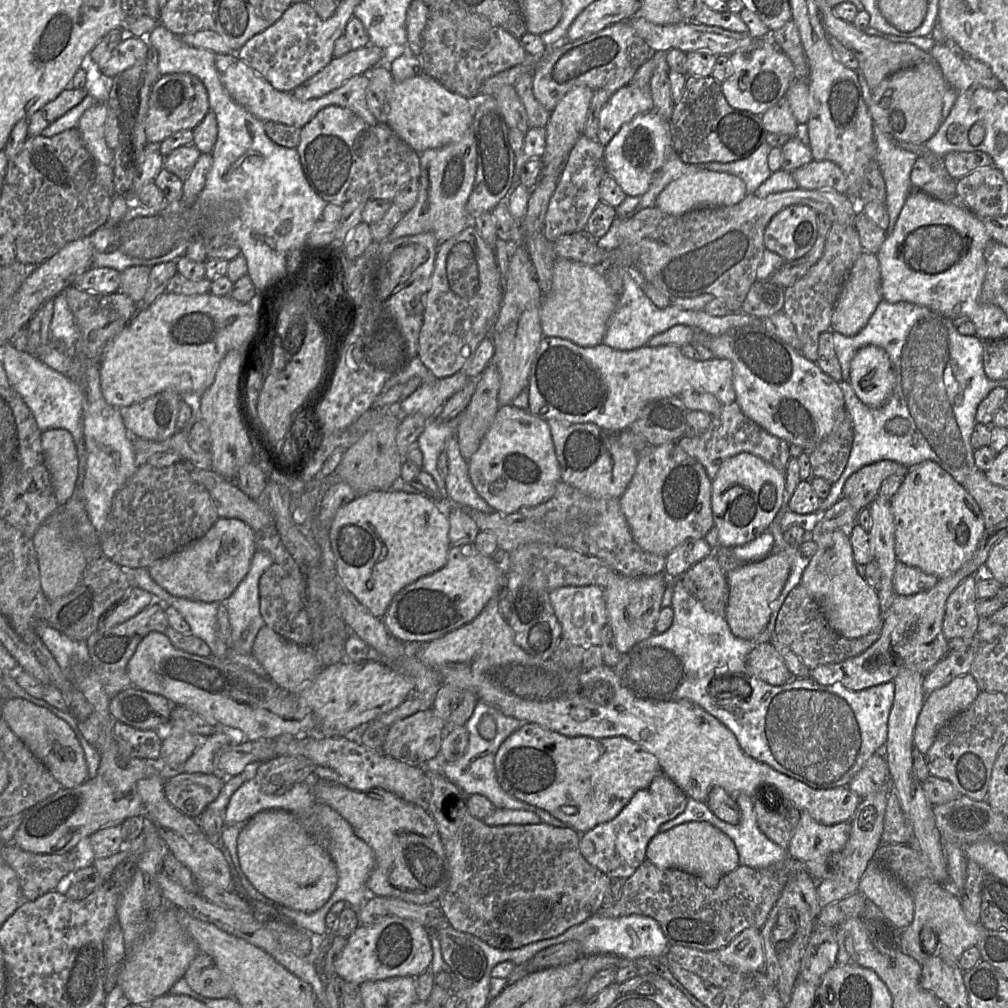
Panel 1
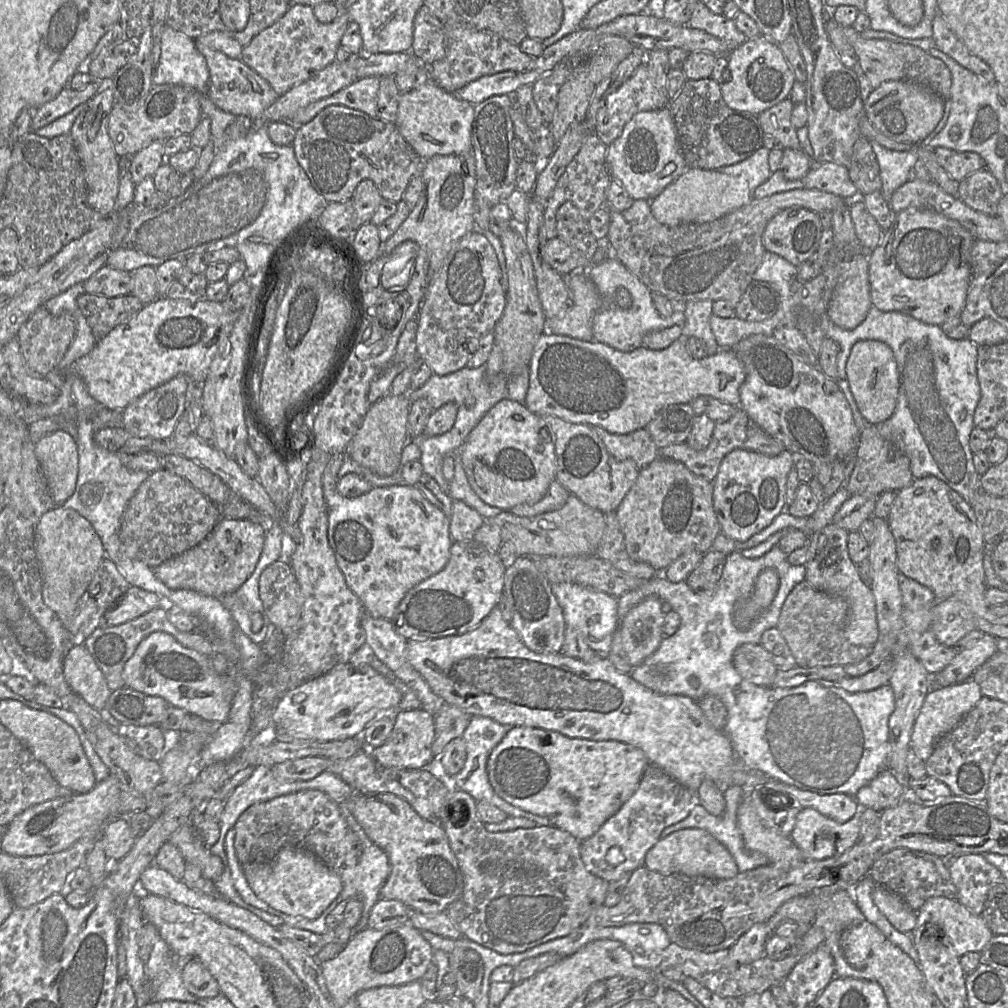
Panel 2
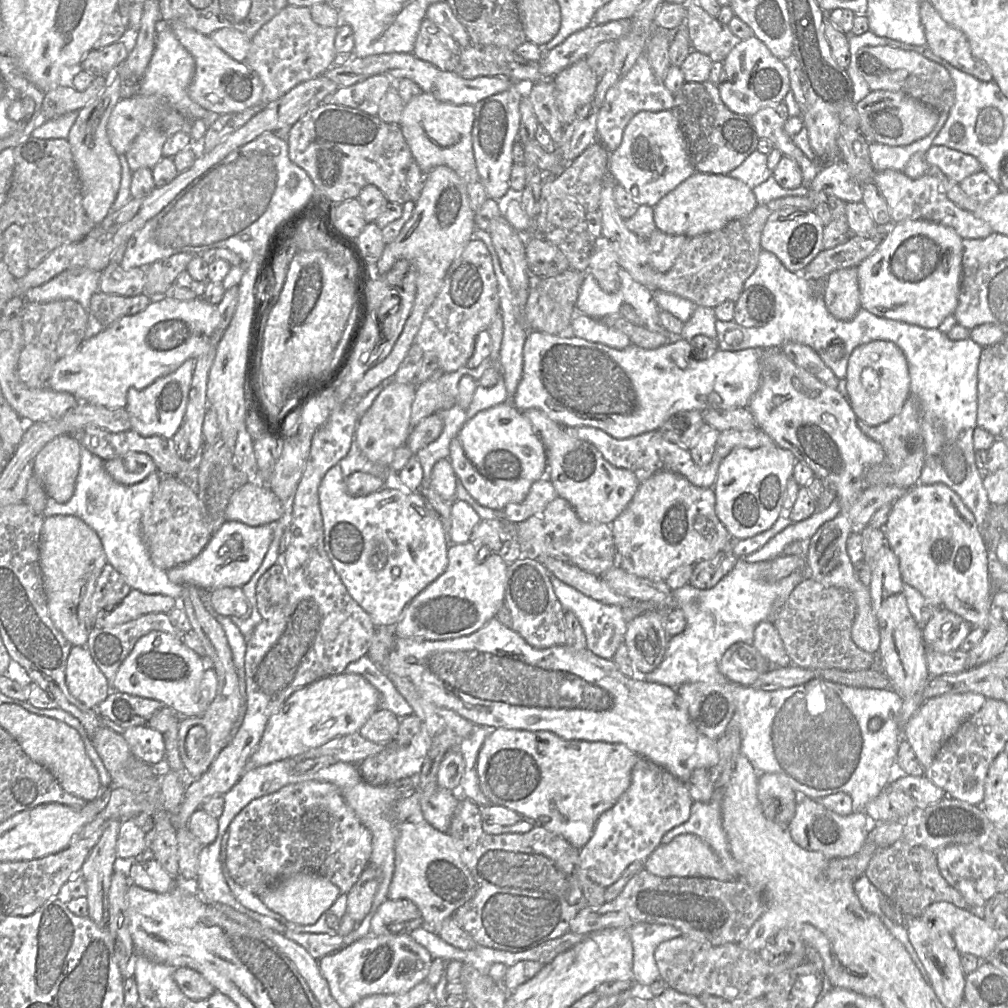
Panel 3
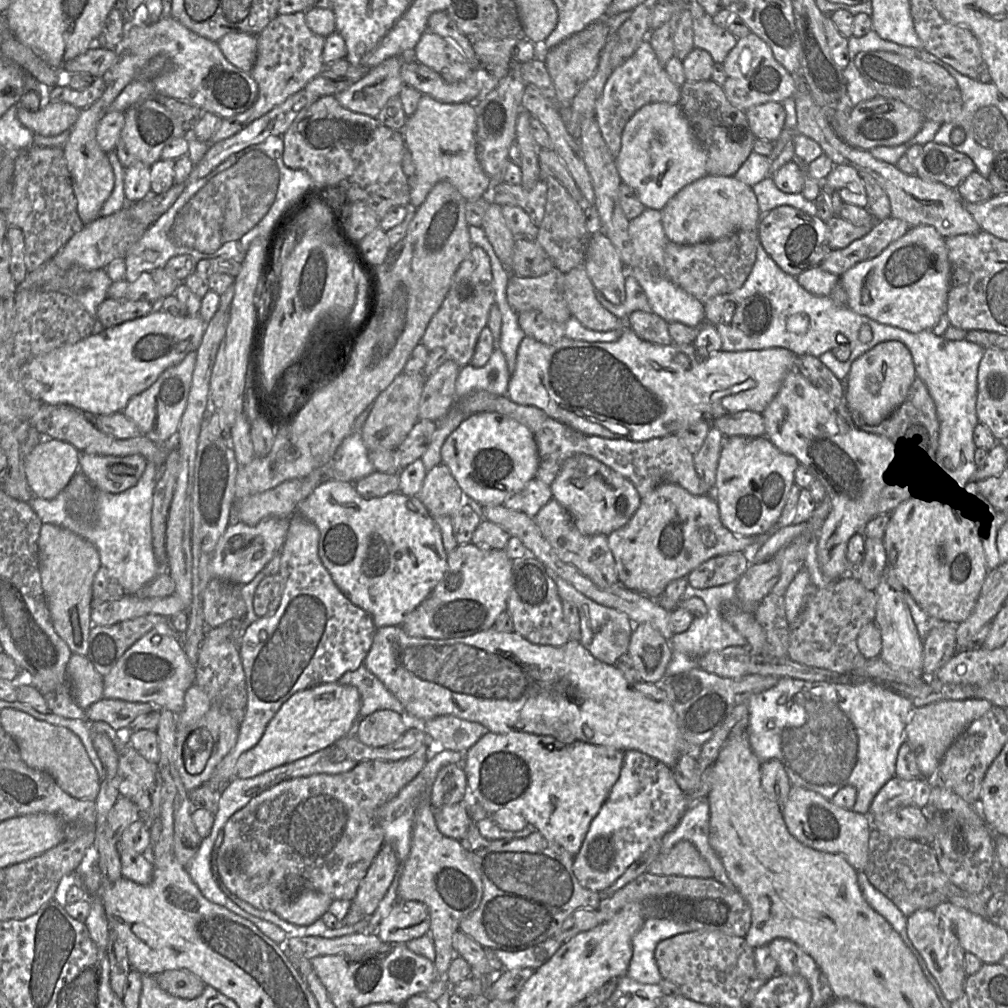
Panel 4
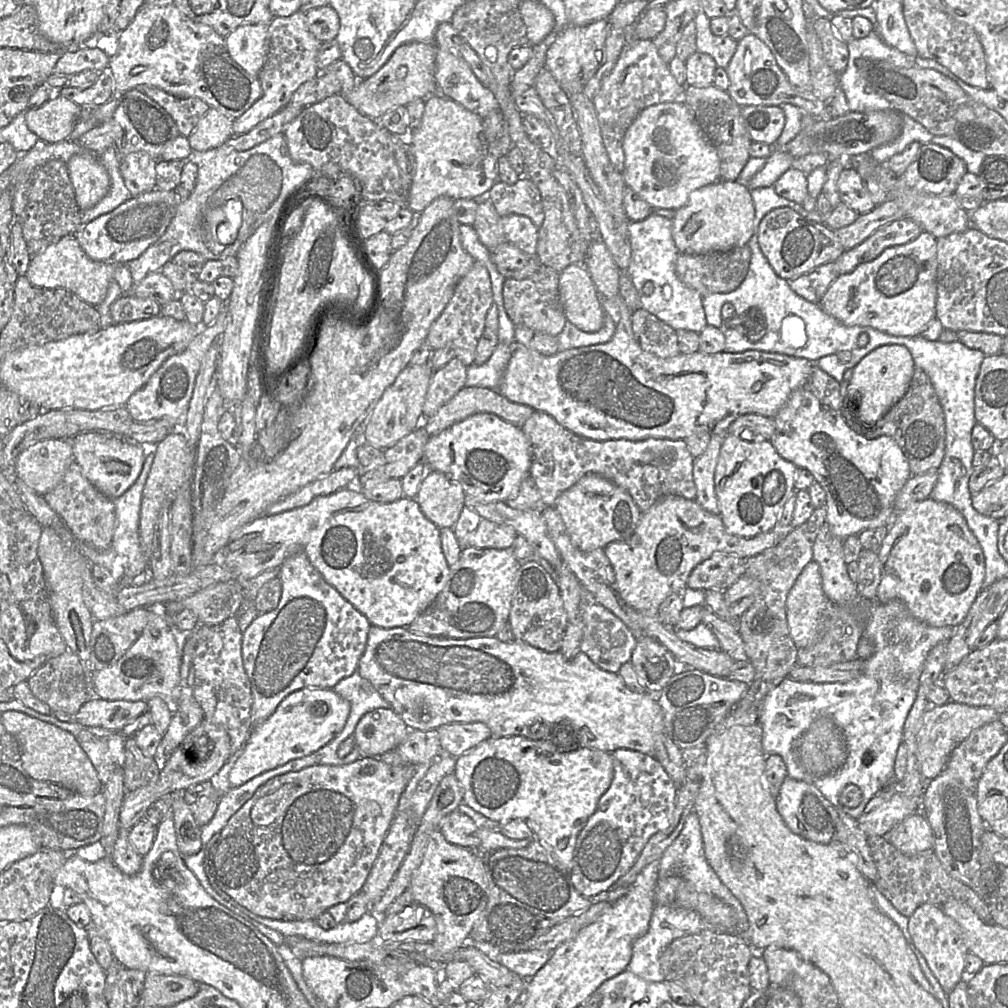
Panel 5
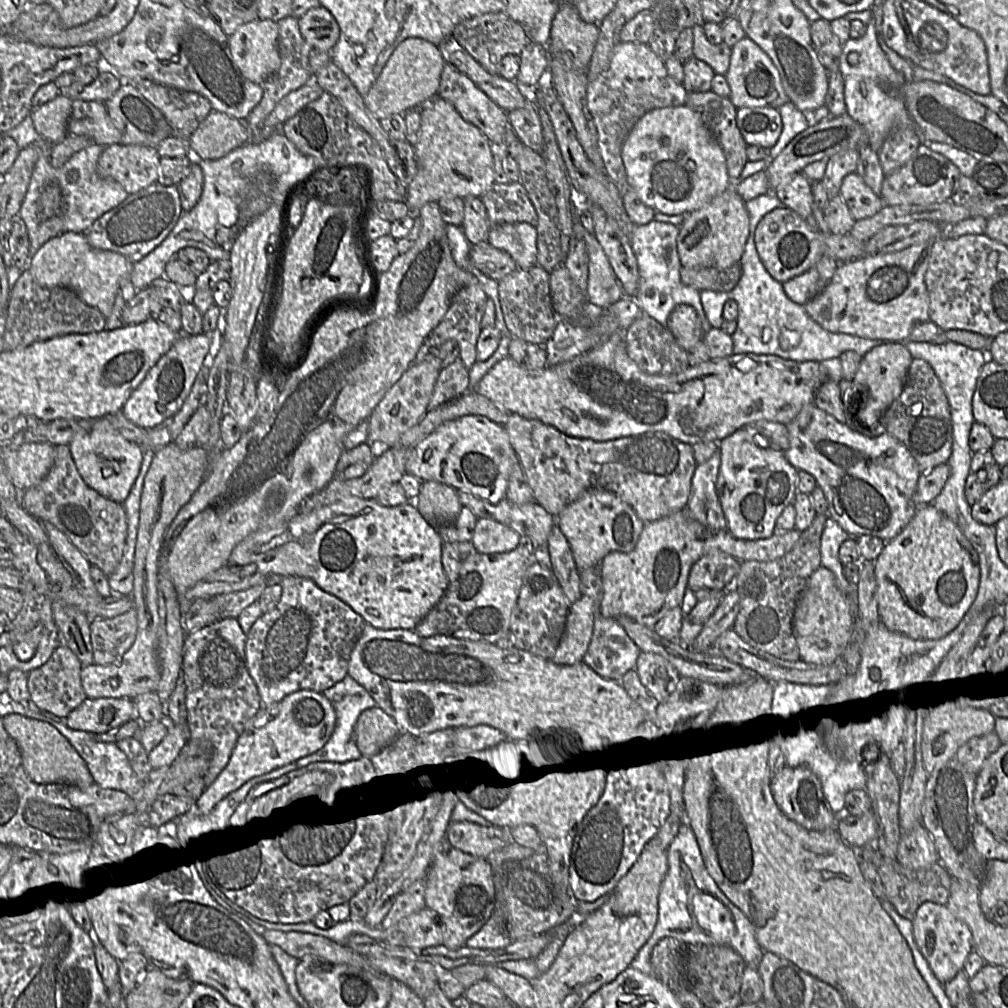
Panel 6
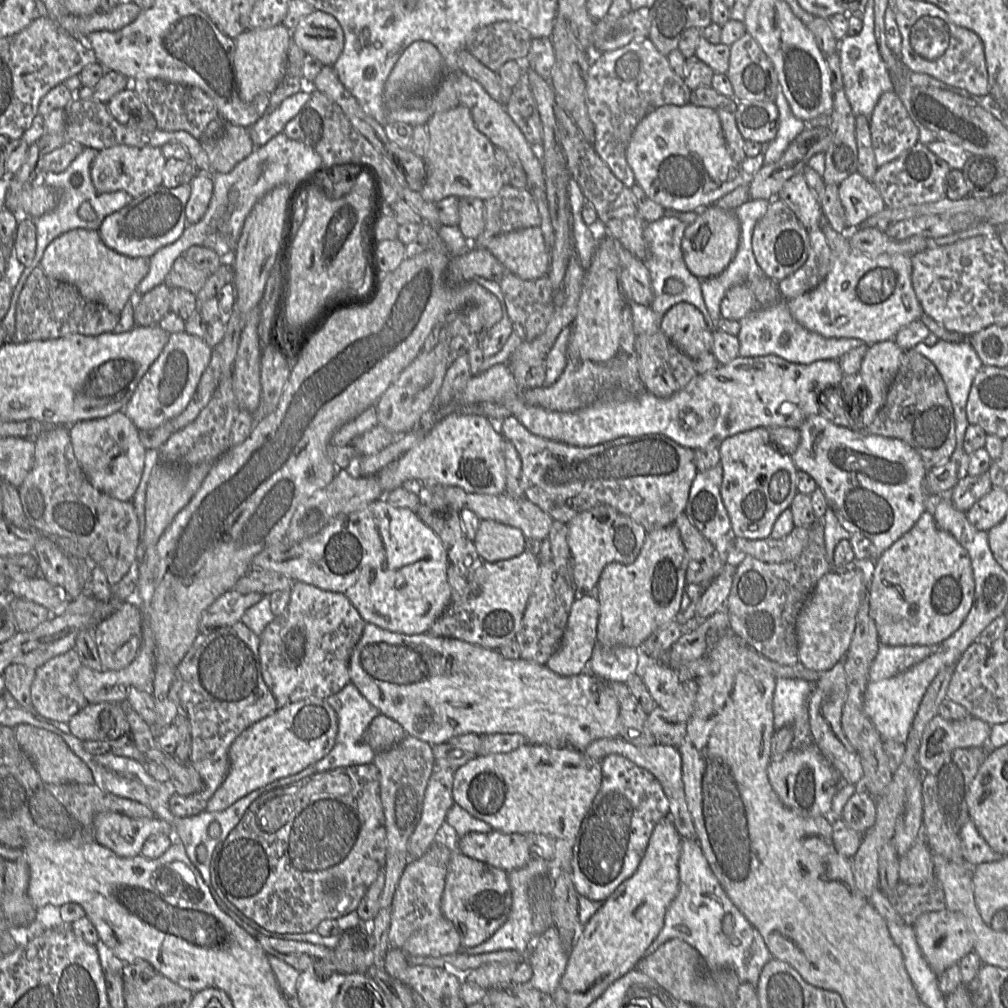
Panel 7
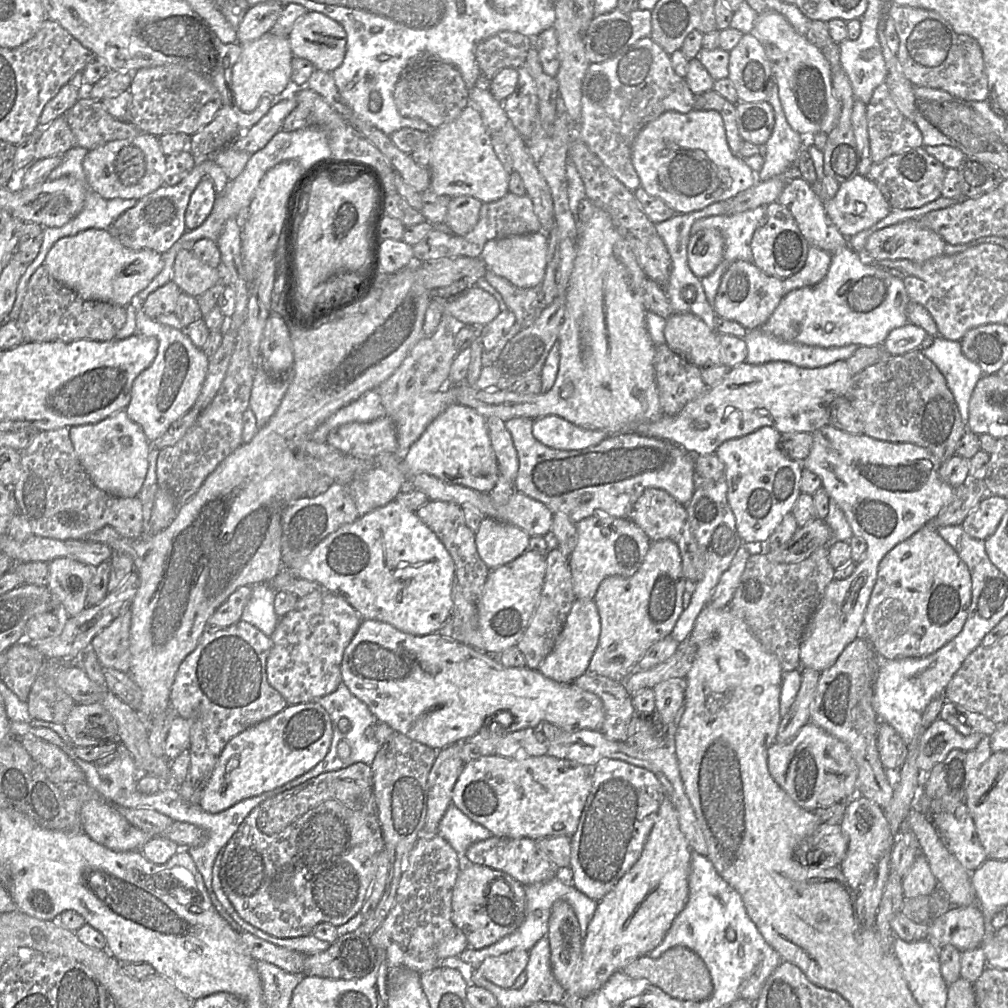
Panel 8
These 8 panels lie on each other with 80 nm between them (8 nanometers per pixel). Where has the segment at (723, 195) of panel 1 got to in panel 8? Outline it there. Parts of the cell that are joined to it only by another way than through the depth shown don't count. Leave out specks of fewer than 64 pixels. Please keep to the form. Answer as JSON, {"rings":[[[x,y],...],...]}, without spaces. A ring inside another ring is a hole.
{"rings":[[[704,229],[691,234],[687,262],[693,274],[700,279],[711,274],[721,262],[724,248],[723,236],[716,229]]]}

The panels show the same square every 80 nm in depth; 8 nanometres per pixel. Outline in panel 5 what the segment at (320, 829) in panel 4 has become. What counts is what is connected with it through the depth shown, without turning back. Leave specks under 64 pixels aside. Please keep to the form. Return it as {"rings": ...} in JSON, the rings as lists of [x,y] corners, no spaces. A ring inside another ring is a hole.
{"rings":[[[362,757],[361,759],[342,766],[316,765],[298,772],[290,772],[270,779],[261,785],[242,807],[228,820],[223,829],[213,835],[207,843],[204,854],[204,870],[209,882],[219,887],[235,902],[258,916],[283,921],[315,920],[330,907],[347,902],[361,891],[370,870],[379,854],[384,838],[397,814],[397,805],[401,794],[414,776],[417,765],[408,763],[394,767],[386,764],[380,758]],[[263,796],[277,797],[279,815],[268,826],[257,826],[253,823],[250,814],[254,804]]]}

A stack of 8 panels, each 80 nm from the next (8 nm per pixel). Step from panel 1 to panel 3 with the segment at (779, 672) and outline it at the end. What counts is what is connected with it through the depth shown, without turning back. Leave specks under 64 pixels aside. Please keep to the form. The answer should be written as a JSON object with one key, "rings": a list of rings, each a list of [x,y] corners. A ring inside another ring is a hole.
{"rings":[[[743,642],[731,645],[719,663],[719,671],[726,679],[743,686],[751,686],[770,669],[769,661],[753,645]]]}

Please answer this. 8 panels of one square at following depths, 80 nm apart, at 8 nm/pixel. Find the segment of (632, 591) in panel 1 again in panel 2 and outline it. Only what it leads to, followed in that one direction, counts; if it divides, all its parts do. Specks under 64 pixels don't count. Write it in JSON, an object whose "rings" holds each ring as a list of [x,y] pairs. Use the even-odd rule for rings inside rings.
{"rings":[[[654,596],[634,606],[618,626],[628,661],[634,668],[652,655],[664,638],[662,601]]]}

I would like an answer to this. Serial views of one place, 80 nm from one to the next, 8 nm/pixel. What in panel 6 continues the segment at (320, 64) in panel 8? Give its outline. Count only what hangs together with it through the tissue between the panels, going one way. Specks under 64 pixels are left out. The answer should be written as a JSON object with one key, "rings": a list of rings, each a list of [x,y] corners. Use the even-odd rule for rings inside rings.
{"rings":[[[325,7],[310,9],[299,19],[299,29],[305,41],[313,48],[330,52],[340,36],[340,28]]]}

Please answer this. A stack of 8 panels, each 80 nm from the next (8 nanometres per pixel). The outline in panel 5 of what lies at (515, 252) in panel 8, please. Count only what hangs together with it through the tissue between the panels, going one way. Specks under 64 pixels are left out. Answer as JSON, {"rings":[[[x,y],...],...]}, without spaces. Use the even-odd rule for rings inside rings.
{"rings":[[[511,214],[502,217],[506,242],[509,242],[524,253],[536,255],[538,228],[526,216]]]}

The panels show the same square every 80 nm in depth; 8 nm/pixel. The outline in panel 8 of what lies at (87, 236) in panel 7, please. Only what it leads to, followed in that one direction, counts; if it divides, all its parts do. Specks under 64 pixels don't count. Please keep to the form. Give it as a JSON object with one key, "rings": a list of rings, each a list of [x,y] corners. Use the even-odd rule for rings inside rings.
{"rings":[[[91,228],[59,239],[43,265],[55,280],[74,290],[82,299],[125,307],[159,274],[164,261],[161,253],[129,249],[108,230]]]}

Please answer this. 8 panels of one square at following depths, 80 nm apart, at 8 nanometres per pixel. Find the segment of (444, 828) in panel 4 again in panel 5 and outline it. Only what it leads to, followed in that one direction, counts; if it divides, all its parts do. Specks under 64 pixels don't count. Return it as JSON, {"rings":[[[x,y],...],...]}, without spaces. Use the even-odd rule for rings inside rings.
{"rings":[[[457,809],[442,820],[440,831],[447,842],[463,848],[473,850],[481,844],[478,836],[479,827],[470,817]]]}

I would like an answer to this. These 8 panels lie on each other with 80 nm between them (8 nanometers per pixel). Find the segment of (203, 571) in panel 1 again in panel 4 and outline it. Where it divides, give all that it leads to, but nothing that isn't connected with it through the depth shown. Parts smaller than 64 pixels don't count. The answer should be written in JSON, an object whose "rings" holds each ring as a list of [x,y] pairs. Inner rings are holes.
{"rings":[[[266,517],[254,526],[241,521],[230,522],[219,538],[211,562],[213,578],[245,585],[249,583],[282,549],[290,517]]]}

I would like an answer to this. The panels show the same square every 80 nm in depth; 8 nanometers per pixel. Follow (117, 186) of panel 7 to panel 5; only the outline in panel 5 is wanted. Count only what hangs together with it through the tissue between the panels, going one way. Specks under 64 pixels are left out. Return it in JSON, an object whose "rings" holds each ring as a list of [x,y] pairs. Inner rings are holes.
{"rings":[[[145,152],[120,157],[120,172],[132,197],[156,188],[157,160]]]}

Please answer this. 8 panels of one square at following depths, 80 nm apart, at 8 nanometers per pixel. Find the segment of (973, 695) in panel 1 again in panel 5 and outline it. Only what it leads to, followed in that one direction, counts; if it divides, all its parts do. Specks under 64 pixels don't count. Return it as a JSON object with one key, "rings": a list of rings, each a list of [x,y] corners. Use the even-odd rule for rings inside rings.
{"rings":[[[949,701],[943,706],[930,706],[923,716],[923,724],[918,733],[918,759],[920,771],[926,781],[940,775],[952,751],[974,730],[999,719],[999,714],[990,707],[974,707]]]}

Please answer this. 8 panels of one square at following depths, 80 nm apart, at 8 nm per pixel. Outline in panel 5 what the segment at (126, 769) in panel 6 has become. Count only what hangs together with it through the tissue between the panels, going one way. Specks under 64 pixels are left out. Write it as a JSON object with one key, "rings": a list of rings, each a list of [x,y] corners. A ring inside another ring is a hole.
{"rings":[[[40,715],[39,720],[69,732],[91,761],[97,776],[105,784],[116,768],[125,762],[125,737],[121,732],[102,727],[84,726],[77,722],[62,722],[53,715]]]}

